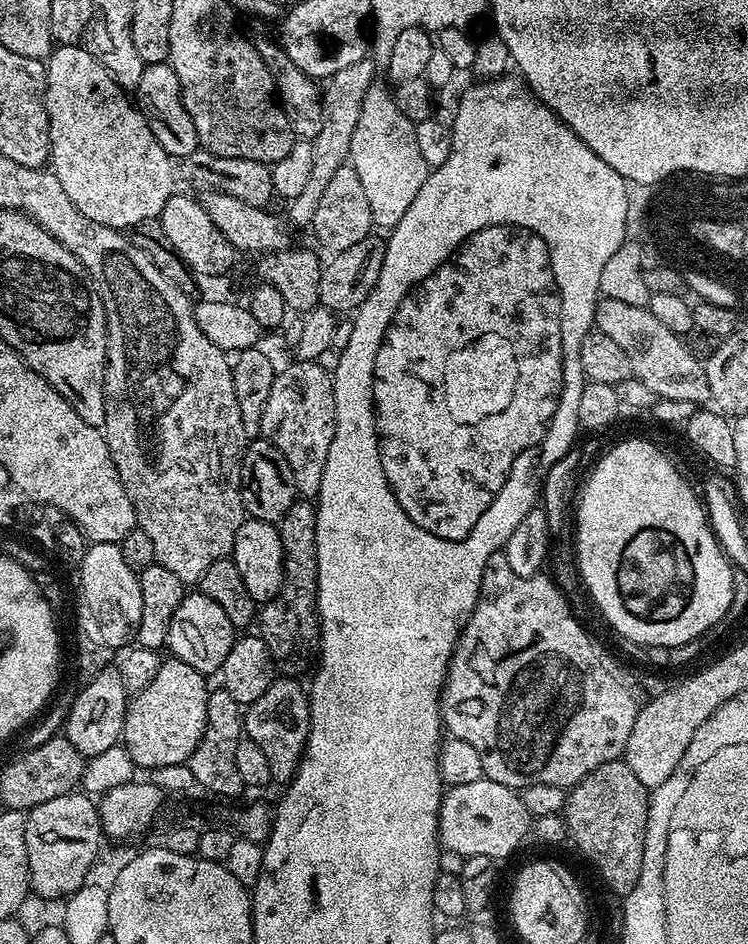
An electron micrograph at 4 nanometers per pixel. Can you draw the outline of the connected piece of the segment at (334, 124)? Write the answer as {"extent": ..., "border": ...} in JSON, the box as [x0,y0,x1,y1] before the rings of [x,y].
{"extent":[286,59,377,229],"border":[[[371,59],[359,60],[354,62],[354,66],[345,66],[343,70],[338,70],[338,74],[328,77],[323,85],[322,126],[312,139],[314,166],[310,170],[310,179],[306,181],[306,187],[300,191],[298,198],[287,201],[286,204],[286,216],[293,225],[296,223],[304,229],[311,225],[314,213],[318,210],[318,202],[322,199],[322,193],[330,183],[330,178],[334,178],[335,172],[345,167],[350,157],[354,126],[358,126],[358,118],[362,115],[362,102],[368,91],[377,83],[375,66],[377,67]]]}

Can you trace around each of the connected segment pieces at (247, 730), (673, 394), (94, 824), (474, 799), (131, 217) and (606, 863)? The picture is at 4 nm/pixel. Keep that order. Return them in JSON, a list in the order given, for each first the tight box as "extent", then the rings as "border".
[{"extent":[243,678,310,786],"border":[[[276,678],[271,686],[253,704],[247,705],[243,713],[244,722],[243,735],[247,739],[254,741],[257,746],[262,746],[262,754],[266,754],[266,763],[270,766],[270,774],[273,781],[280,786],[287,785],[293,780],[296,771],[300,769],[300,760],[304,757],[304,747],[308,741],[308,727],[310,726],[310,710],[308,709],[308,693],[305,685],[300,685],[301,681],[296,678]]]},{"extent":[594,299,710,406],"border":[[[601,299],[597,303],[594,324],[597,331],[621,346],[630,358],[632,376],[645,383],[658,398],[691,401],[697,406],[710,400],[710,386],[703,361],[690,351],[683,337],[667,329],[647,308]]]},{"extent":[24,790,102,901],"border":[[[73,790],[27,809],[24,837],[31,891],[35,895],[37,892],[44,900],[63,901],[74,895],[83,884],[89,883],[88,871],[100,852],[102,829],[97,801],[83,791]]]},{"extent":[440,778,533,862],"border":[[[487,778],[469,782],[466,785],[451,785],[440,799],[440,847],[445,853],[453,852],[459,858],[485,856],[497,862],[503,862],[524,839],[529,839],[533,817],[526,810],[524,797],[519,791],[502,782]]]},{"extent":[46,44,176,230],"border":[[[62,44],[53,47],[46,60],[46,110],[50,134],[50,170],[62,182],[66,198],[102,226],[127,230],[138,222],[155,220],[162,206],[174,194],[176,176],[172,173],[173,157],[158,146],[158,138],[150,134],[150,126],[139,107],[125,89],[119,88],[114,78],[92,57],[87,47],[80,44]]]},{"extent":[562,758,650,893],"border":[[[621,758],[606,762],[586,774],[586,778],[572,785],[566,796],[562,815],[571,843],[576,843],[577,850],[600,871],[599,879],[603,883],[612,880],[612,888],[617,888],[620,893],[628,892],[628,888],[634,890],[642,871],[642,841],[646,839],[649,795],[650,789],[638,782],[634,770],[630,770],[628,763]]]}]

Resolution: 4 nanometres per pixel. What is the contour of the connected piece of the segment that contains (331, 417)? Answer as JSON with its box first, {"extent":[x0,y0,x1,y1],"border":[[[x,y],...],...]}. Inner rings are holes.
{"extent":[260,360,336,498],"border":[[[296,360],[292,362],[289,368],[281,367],[277,371],[274,378],[274,386],[270,386],[270,398],[266,398],[266,406],[262,410],[262,422],[260,423],[260,436],[273,444],[282,454],[282,458],[286,458],[286,463],[290,466],[290,474],[294,474],[294,486],[297,493],[304,498],[312,498],[319,493],[322,486],[322,473],[326,471],[326,458],[330,454],[330,442],[334,442],[336,437],[336,399],[334,398],[334,386],[332,381],[334,379],[333,373],[326,371],[322,365],[314,360]]]}

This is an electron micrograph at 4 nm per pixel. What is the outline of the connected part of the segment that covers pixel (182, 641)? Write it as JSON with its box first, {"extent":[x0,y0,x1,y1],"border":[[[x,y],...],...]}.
{"extent":[167,590,238,674],"border":[[[199,590],[189,591],[178,602],[178,610],[174,610],[174,618],[170,618],[167,651],[175,659],[186,662],[186,666],[194,666],[194,670],[205,674],[219,673],[226,662],[226,654],[230,654],[232,643],[238,638],[238,629],[226,618],[222,606],[210,598],[206,598]]]}

